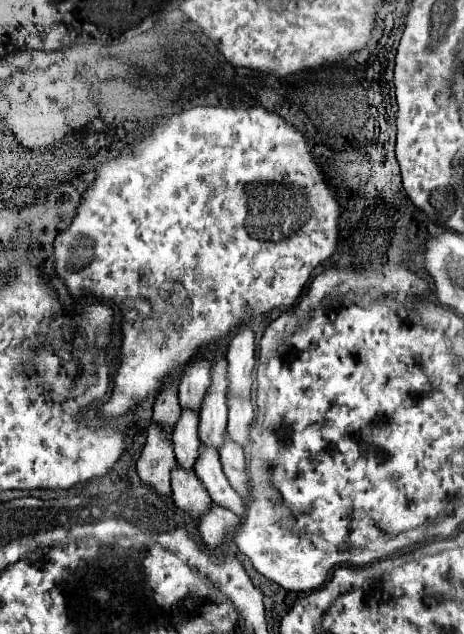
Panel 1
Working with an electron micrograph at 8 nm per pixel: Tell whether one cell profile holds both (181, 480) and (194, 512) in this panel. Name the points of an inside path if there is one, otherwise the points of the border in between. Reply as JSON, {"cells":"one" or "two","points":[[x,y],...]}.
{"cells":"one","points":[[192,496]]}

